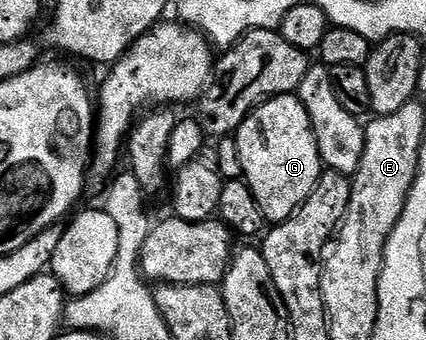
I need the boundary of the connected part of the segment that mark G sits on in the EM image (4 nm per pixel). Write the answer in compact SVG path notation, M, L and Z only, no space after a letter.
M296 95L274 96L257 105L237 127L235 139L243 162L243 179L248 184L259 210L270 225L282 224L296 214L315 190L323 171L319 146L311 130L311 118Z

